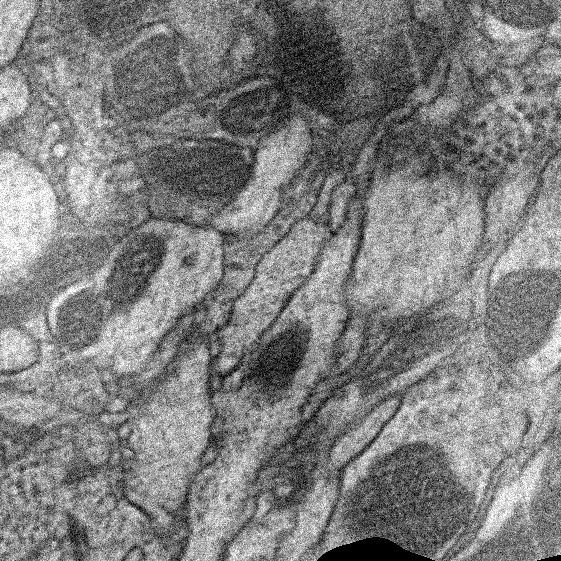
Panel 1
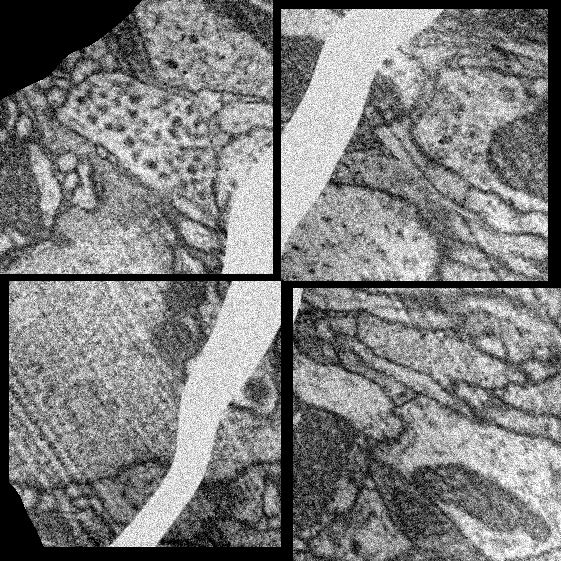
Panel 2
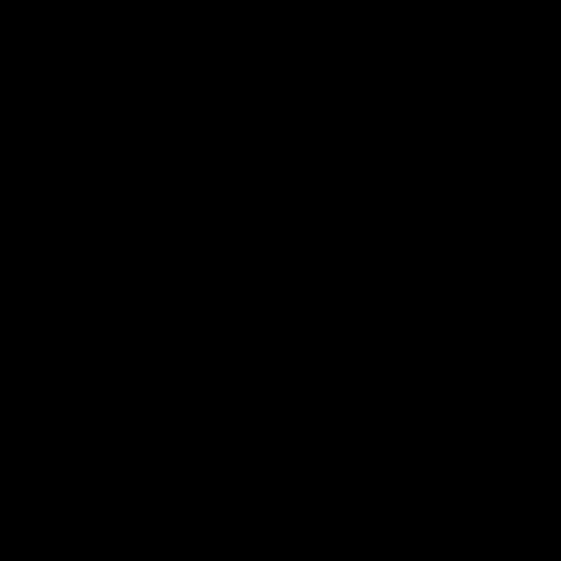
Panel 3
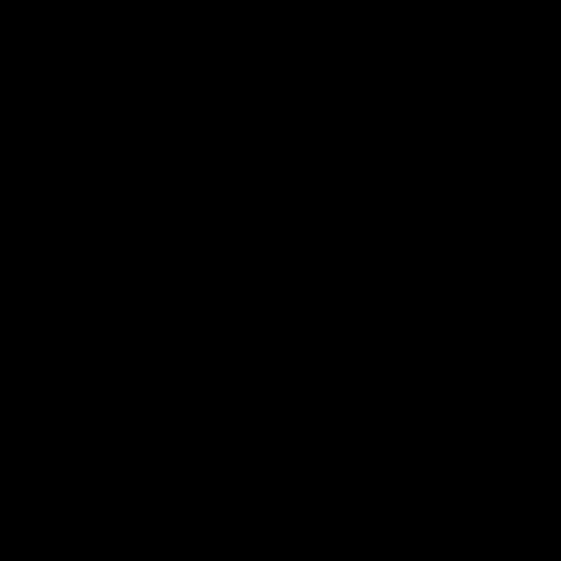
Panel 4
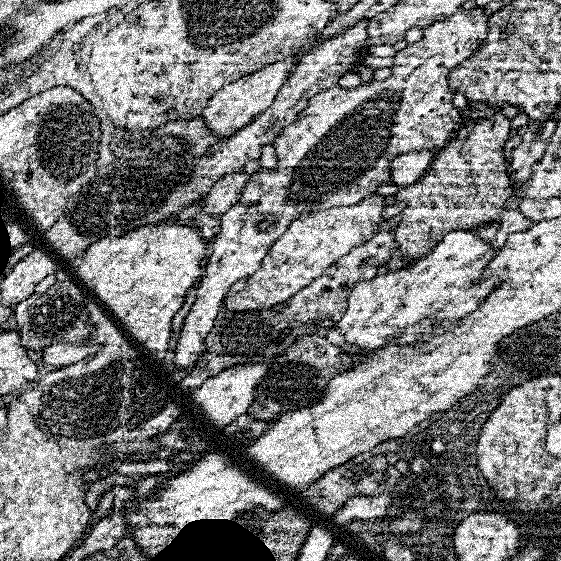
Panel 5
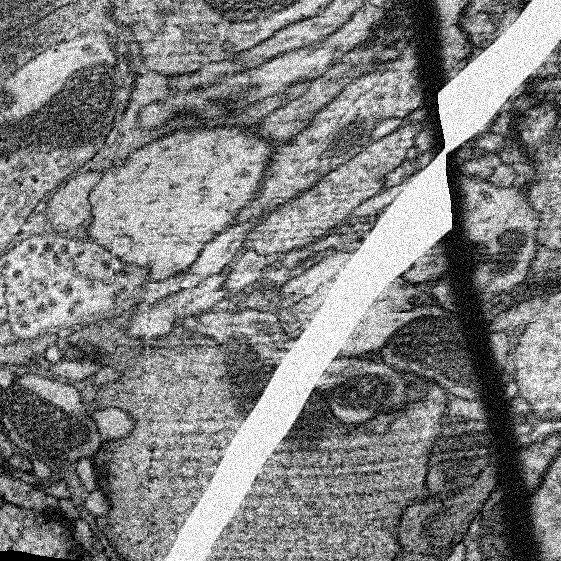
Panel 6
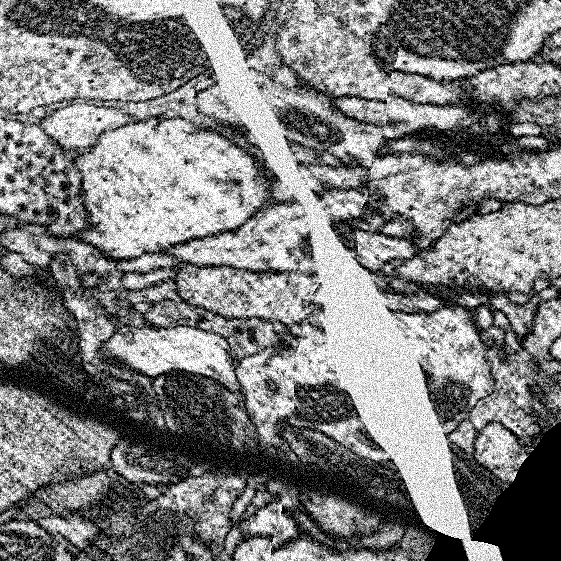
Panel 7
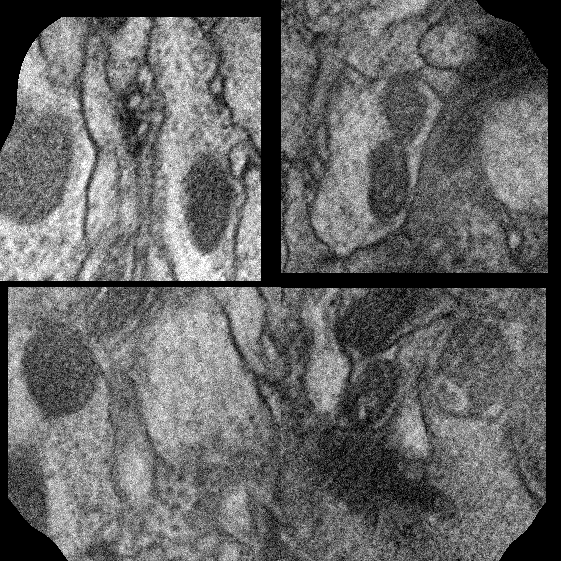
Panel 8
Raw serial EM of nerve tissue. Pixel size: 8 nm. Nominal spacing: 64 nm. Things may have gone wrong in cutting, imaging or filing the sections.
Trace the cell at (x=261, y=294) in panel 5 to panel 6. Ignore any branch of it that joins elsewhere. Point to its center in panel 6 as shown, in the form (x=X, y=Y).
(x=327, y=204)

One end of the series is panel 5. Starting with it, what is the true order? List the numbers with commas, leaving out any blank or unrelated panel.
5, 8, 1, 7, 6, 2

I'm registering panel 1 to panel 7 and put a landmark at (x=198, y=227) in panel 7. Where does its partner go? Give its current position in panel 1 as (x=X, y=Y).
(x=360, y=265)

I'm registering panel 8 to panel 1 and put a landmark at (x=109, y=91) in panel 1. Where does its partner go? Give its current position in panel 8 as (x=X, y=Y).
(x=503, y=328)

